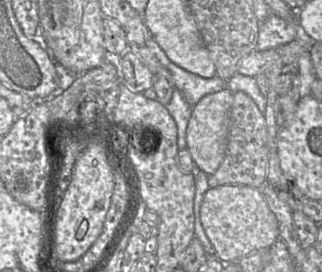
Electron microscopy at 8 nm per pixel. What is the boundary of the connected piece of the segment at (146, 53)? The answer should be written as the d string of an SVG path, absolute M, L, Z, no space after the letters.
M142 16L135 17L129 21L124 26L124 29L126 32L128 50L136 54L151 70L154 75L152 87L156 92L156 100L166 107L176 122L177 145L179 150L186 148L186 129L191 117L192 107L207 94L218 92L226 88L232 92L242 91L254 100L262 112L265 111L265 97L261 93L255 77L235 73L227 80L216 75L210 78L204 78L171 62L161 47L151 37Z

